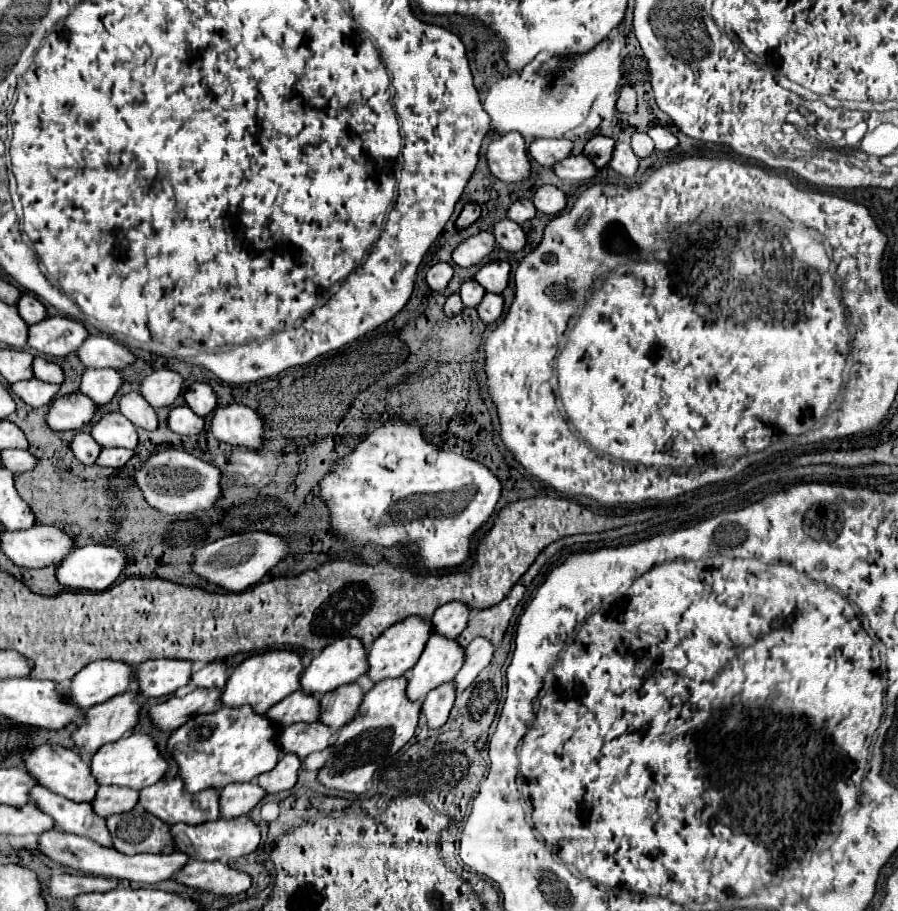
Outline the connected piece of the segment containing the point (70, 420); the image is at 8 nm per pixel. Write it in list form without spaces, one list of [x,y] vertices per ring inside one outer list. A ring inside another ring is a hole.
[[[81,391],[59,397],[51,403],[47,423],[55,431],[79,431],[93,421],[97,405]]]

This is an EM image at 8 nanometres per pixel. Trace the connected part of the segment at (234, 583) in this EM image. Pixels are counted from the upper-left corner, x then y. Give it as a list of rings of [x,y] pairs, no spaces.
[[[267,531],[233,533],[197,549],[193,571],[199,573],[203,579],[221,585],[227,591],[245,591],[257,585],[263,577],[267,577],[267,573],[289,555],[287,547],[289,541],[279,533],[267,533]]]

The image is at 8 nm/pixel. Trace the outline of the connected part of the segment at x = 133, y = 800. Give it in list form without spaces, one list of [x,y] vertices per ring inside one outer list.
[[[99,787],[93,799],[93,809],[99,817],[109,817],[115,813],[131,811],[137,805],[139,791],[129,791],[127,787]]]

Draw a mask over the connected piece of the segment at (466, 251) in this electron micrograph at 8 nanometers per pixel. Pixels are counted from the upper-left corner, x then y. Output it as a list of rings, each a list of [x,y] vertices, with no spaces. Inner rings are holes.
[[[479,231],[477,235],[465,239],[455,251],[453,251],[453,261],[459,267],[473,267],[479,265],[487,255],[497,251],[497,241],[493,239],[493,233],[489,231]]]

